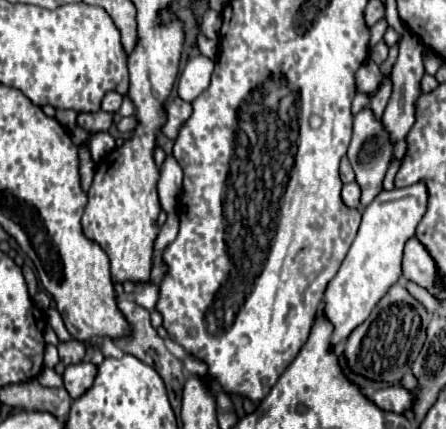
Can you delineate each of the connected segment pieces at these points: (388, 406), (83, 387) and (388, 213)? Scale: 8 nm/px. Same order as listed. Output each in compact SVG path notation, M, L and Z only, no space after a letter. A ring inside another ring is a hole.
M391 385L391 387L385 387L385 389L379 389L375 391L373 395L367 395L367 399L371 403L375 403L379 409L383 411L393 411L393 413L403 413L405 409L411 407L413 403L413 395L409 391L405 391L403 387L399 385Z
M93 363L67 365L63 371L63 385L71 395L71 399L81 397L95 381L95 375L97 375L97 367Z
M415 183L411 187L381 191L375 201L363 209L363 219L353 239L347 257L341 263L337 275L329 281L323 297L323 315L333 325L331 349L349 337L349 333L359 327L379 299L395 285L401 277L401 257L403 245L415 235L415 229L427 209L427 187L425 183Z

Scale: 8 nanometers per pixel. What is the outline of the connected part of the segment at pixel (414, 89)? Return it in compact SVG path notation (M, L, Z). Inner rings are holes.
M403 33L401 43L399 43L399 55L397 55L397 61L393 63L393 71L391 71L393 93L391 93L391 99L387 103L385 113L381 117L381 123L383 123L383 127L387 127L387 133L391 135L391 143L393 145L397 141L405 139L407 137L407 131L415 123L415 101L421 95L419 81L421 81L423 73L425 73L425 67L423 67L423 45L411 33Z

